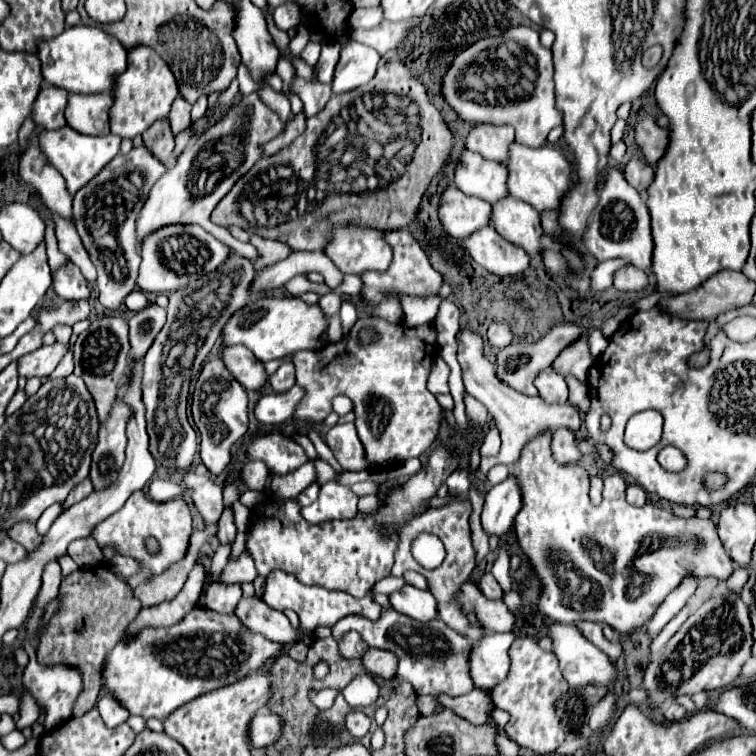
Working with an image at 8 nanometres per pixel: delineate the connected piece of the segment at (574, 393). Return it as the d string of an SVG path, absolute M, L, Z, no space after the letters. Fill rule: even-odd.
M566 376L568 388L570 388L570 402L580 410L580 412L588 412L588 390L584 384L580 384L574 376Z

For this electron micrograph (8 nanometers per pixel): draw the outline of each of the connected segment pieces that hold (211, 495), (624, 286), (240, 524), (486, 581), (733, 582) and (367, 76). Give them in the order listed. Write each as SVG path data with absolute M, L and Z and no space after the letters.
M185 471L182 473L182 481L187 488L193 490L192 502L196 506L202 506L200 514L206 524L214 522L220 516L220 512L224 512L222 486L218 486L210 474L198 475Z
M636 266L622 268L614 274L614 286L622 292L640 292L648 286L648 274Z
M239 501L233 505L234 523L239 532L246 532L250 529L250 518L252 511Z
M486 572L480 578L480 590L482 590L482 594L486 598L494 598L494 600L500 600L502 598L502 588L500 588L500 584L496 582L496 578L490 572Z
M736 567L726 581L728 589L732 592L739 592L747 582L748 577L749 572L746 567Z
M346 42L340 46L340 58L334 70L332 92L342 94L368 84L378 68L380 54L360 42Z

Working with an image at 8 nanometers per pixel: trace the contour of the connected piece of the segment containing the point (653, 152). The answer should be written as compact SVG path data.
M640 110L636 124L636 142L648 162L656 166L660 162L660 156L664 156L664 152L668 150L668 128L660 128L654 118Z

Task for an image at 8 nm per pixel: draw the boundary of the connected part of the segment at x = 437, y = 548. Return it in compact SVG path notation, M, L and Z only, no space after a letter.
M422 532L412 544L412 554L424 568L436 568L444 560L444 544L438 536Z

